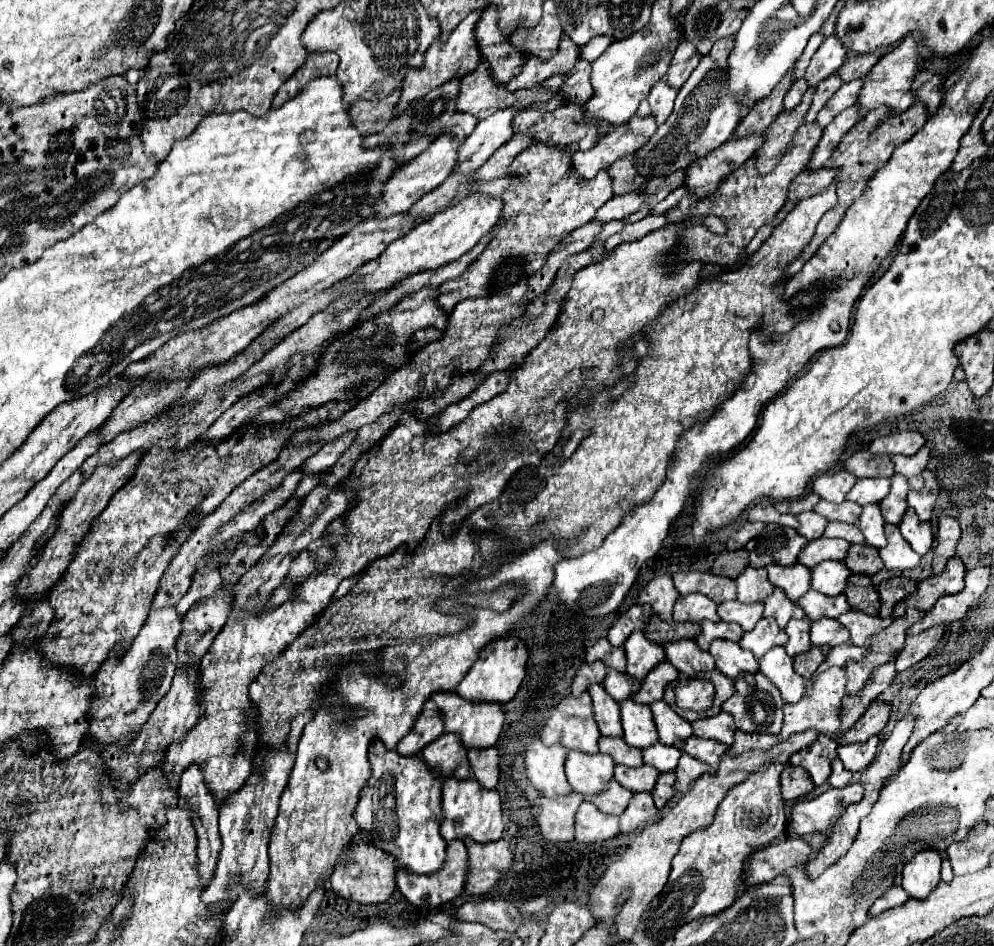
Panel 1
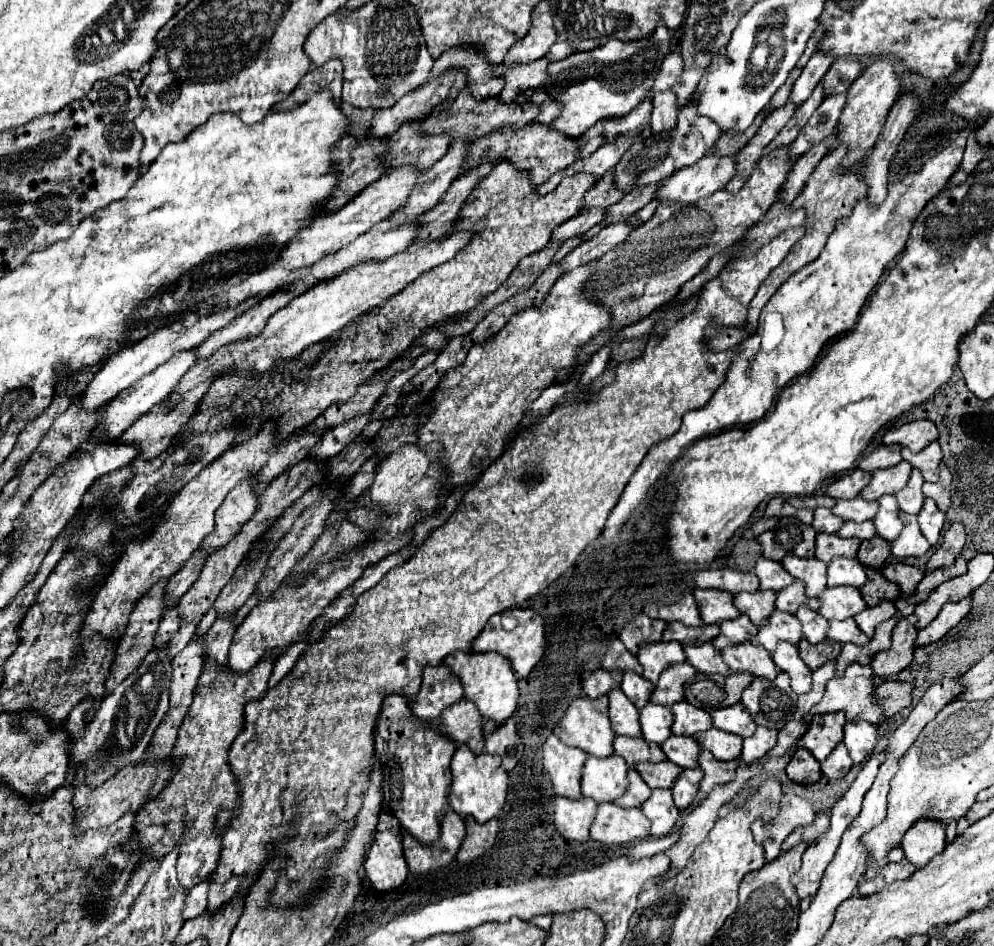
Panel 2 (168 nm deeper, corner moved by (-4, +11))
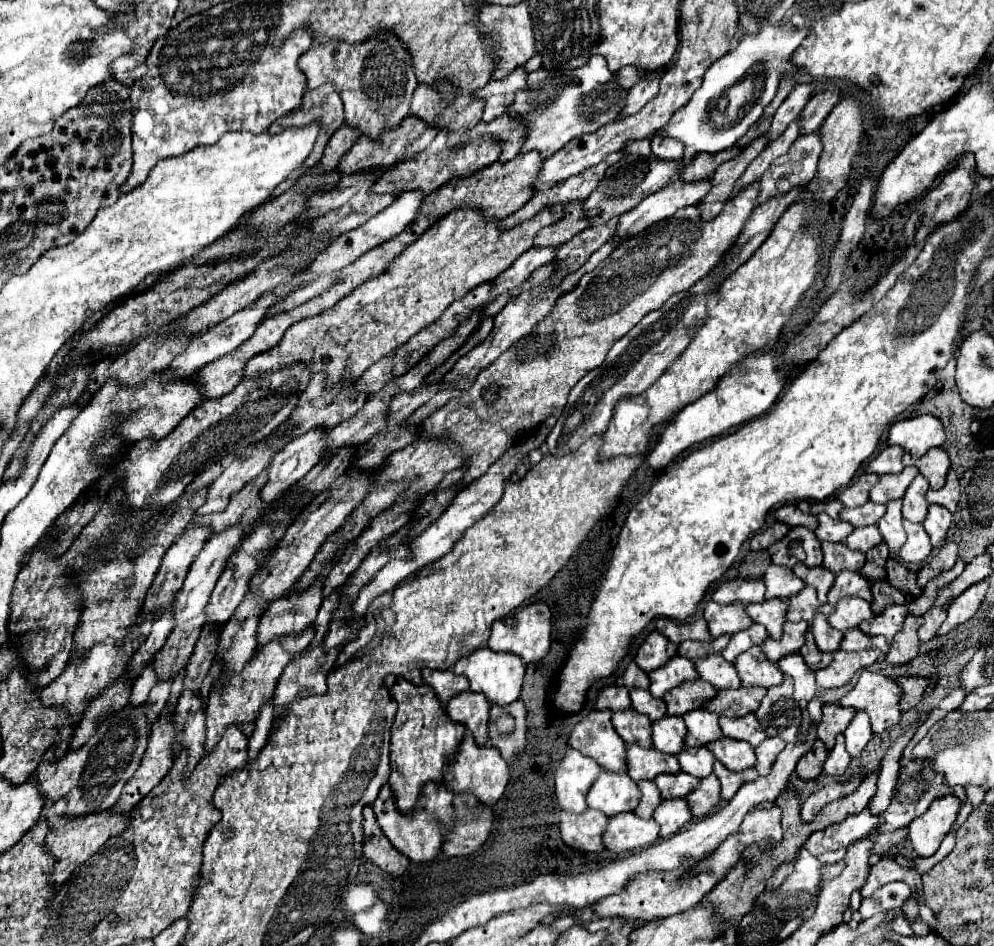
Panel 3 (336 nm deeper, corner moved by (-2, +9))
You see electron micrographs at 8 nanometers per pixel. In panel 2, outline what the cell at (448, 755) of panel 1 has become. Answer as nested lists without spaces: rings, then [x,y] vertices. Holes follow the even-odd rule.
[[[464,698],[452,708],[446,708],[446,712],[442,712],[438,730],[458,746],[466,744],[474,754],[484,752],[482,716],[478,708]]]

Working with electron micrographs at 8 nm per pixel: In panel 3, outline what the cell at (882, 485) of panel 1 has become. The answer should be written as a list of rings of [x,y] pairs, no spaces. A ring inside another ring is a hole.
[[[908,466],[904,468],[904,472],[900,474],[886,474],[880,476],[878,484],[872,488],[870,492],[870,500],[876,504],[886,504],[890,500],[902,498],[906,488],[910,486],[910,482],[918,476],[918,468],[916,466]]]

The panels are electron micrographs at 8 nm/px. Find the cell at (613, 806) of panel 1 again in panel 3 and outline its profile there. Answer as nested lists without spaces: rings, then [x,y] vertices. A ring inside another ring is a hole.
[[[642,780],[642,782],[638,782],[638,786],[642,790],[642,802],[640,802],[640,806],[636,808],[634,814],[640,816],[640,818],[644,818],[644,820],[650,820],[652,814],[654,814],[654,810],[656,810],[656,806],[662,802],[662,796],[656,790],[656,784],[654,782]]]

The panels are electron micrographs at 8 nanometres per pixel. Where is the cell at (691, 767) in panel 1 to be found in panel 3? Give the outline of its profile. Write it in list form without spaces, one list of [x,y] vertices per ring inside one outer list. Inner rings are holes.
[[[720,762],[714,764],[714,774],[718,776],[720,784],[722,784],[722,800],[730,800],[738,788],[746,782],[752,782],[754,778],[758,778],[758,770],[744,770],[744,772],[732,772],[726,770],[726,766],[722,766]]]

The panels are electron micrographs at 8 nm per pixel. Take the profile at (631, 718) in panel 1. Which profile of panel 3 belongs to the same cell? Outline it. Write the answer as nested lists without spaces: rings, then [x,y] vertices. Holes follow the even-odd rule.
[[[664,716],[652,724],[654,748],[664,754],[680,754],[686,748],[686,724],[680,716]]]

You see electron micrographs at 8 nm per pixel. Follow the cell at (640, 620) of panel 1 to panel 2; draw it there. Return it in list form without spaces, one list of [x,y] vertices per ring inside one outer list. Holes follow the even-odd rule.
[[[640,612],[622,628],[618,638],[632,654],[636,654],[640,644],[660,640],[664,626],[666,626],[664,620],[654,620],[654,618],[648,618],[644,612]]]

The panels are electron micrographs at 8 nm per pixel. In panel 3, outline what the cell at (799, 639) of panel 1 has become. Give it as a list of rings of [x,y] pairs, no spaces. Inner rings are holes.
[[[818,614],[810,626],[814,638],[816,638],[816,644],[820,650],[826,650],[826,652],[836,652],[840,648],[840,642],[842,642],[842,632],[840,630],[834,630],[830,624],[828,624],[828,616],[824,614]]]

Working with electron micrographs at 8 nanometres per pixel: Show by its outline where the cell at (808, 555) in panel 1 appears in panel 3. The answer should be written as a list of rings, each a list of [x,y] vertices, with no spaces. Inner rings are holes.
[[[822,542],[822,552],[824,552],[824,568],[838,574],[842,570],[852,570],[860,572],[860,568],[866,562],[866,556],[858,550],[850,550],[844,544],[832,544],[832,542]]]

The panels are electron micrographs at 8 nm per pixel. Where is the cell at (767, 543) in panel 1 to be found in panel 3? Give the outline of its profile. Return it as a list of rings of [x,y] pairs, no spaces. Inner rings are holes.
[[[804,526],[792,528],[780,542],[768,548],[772,562],[792,568],[798,562],[806,566],[822,564],[822,548],[816,534]]]

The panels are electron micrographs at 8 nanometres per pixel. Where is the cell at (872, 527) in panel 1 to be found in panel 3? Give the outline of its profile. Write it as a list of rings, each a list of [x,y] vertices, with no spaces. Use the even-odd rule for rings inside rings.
[[[892,500],[892,502],[888,502],[886,508],[888,510],[886,510],[884,518],[878,522],[878,528],[882,532],[884,542],[888,544],[890,554],[896,554],[906,542],[906,532],[902,528],[902,512],[900,512],[902,500]]]

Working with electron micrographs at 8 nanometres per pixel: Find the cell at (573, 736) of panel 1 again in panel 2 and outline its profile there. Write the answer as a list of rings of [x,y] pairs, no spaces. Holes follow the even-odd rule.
[[[576,698],[568,706],[554,734],[568,746],[580,748],[586,754],[604,758],[614,752],[614,732],[608,720],[608,698]]]

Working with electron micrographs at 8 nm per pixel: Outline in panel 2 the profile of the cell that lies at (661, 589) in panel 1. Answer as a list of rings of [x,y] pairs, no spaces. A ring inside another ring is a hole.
[[[686,592],[674,604],[658,604],[658,618],[662,618],[664,622],[678,620],[678,622],[682,622],[686,626],[700,626],[702,624],[696,600],[692,598],[690,592]]]

